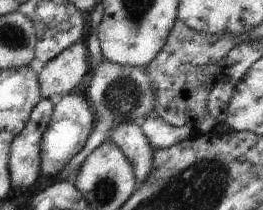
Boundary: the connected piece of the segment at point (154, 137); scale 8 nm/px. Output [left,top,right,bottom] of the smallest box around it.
[140,115,194,151]

